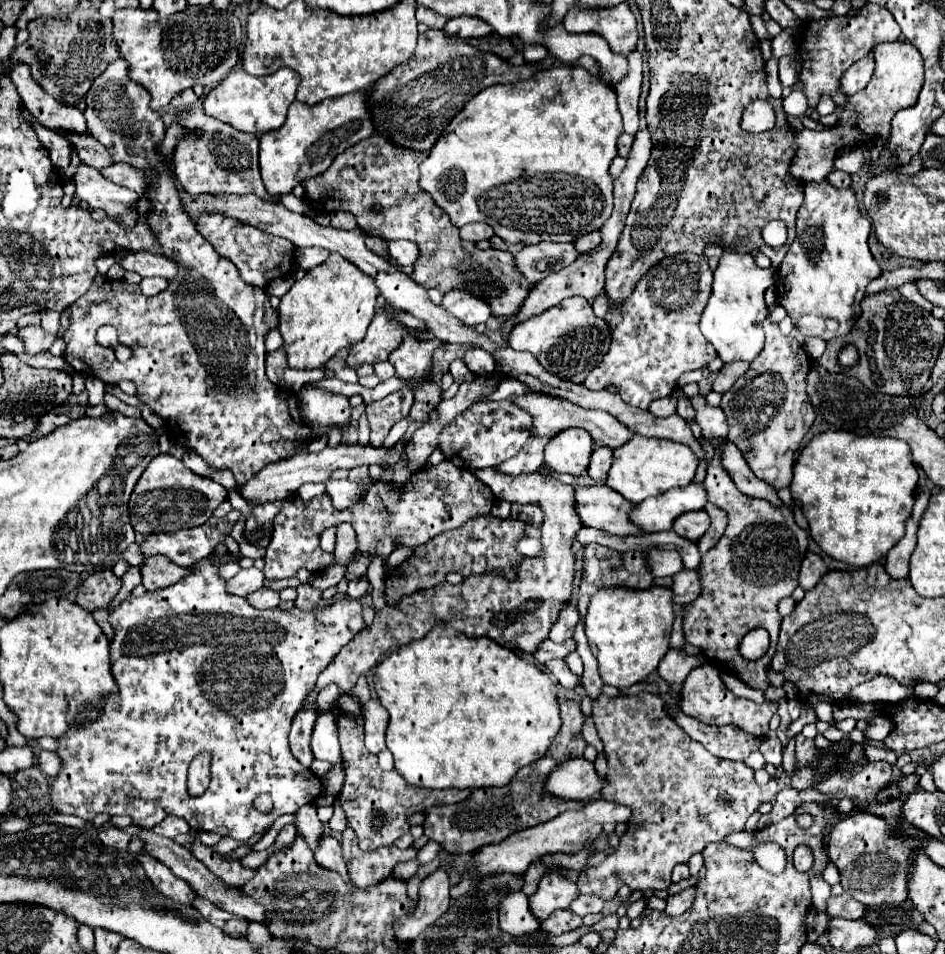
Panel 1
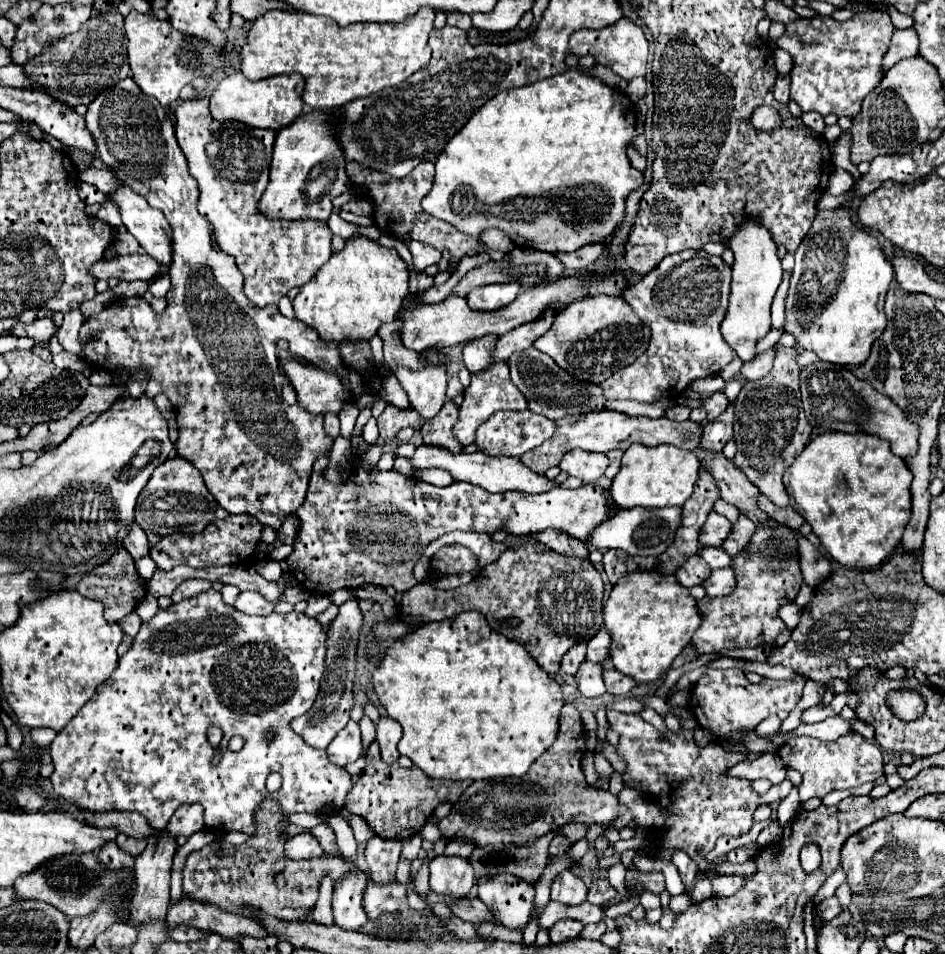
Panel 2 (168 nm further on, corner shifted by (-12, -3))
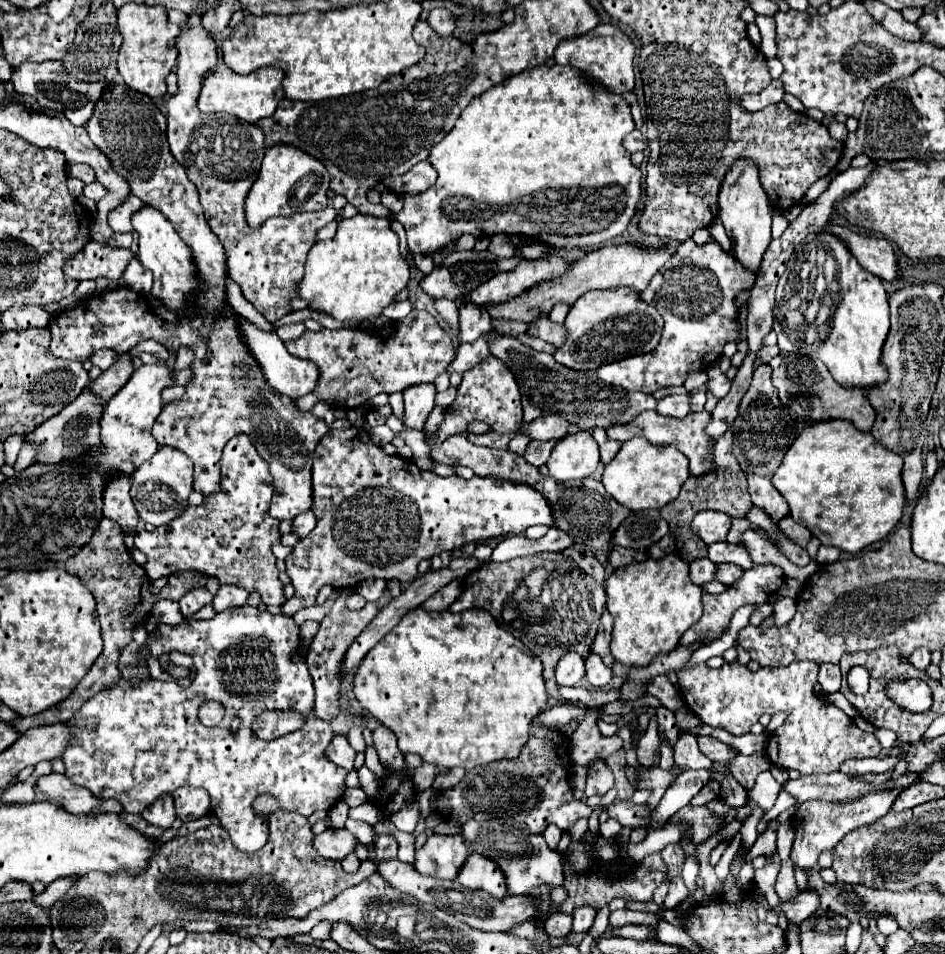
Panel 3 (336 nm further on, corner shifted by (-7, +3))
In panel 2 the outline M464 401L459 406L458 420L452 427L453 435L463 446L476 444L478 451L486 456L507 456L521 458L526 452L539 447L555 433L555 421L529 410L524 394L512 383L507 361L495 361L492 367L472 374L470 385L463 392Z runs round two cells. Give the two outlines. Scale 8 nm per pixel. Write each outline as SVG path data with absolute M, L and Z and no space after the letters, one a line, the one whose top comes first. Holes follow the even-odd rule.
M495 361L492 367L477 374L472 374L470 385L463 392L464 401L459 406L458 420L452 427L453 435L463 446L472 444L475 440L475 432L480 424L488 420L496 411L512 410L525 411L527 401L519 388L512 383L507 361Z
M529 410L525 411L496 411L475 432L474 444L478 451L486 456L507 456L521 458L526 452L539 447L555 433L555 421Z

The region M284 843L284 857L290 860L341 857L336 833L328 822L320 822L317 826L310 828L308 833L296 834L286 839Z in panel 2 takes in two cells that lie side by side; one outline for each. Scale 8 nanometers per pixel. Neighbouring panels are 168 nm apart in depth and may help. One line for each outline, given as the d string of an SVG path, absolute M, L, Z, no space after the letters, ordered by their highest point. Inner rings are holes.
M320 822L317 826L310 828L308 833L312 834L318 840L323 850L323 858L341 857L336 840L336 833L332 830L330 823Z
M296 834L286 839L284 843L284 857L290 860L313 860L323 857L322 847L312 834Z

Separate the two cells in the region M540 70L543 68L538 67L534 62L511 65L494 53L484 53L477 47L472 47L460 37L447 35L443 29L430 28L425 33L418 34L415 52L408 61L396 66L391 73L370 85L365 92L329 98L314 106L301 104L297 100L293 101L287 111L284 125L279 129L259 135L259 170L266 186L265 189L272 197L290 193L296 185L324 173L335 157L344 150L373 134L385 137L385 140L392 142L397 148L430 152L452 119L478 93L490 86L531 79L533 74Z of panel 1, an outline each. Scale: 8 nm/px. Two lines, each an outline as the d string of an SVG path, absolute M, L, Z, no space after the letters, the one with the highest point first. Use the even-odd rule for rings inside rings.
M430 28L425 33L418 34L415 52L412 57L408 58L408 61L396 66L391 73L388 73L387 76L382 77L365 90L365 104L369 112L369 118L373 123L374 134L385 137L385 140L392 142L397 148L427 153L433 149L434 143L452 119L478 93L490 86L531 79L533 74L540 72L540 70L543 70L543 68L538 67L534 62L511 65L507 60L505 61L494 53L484 53L477 47L472 47L460 37L447 35L443 29Z
M354 92L314 106L293 101L284 125L259 135L259 170L268 195L280 197L290 193L296 185L324 173L344 150L373 136L373 123L365 100L365 92Z

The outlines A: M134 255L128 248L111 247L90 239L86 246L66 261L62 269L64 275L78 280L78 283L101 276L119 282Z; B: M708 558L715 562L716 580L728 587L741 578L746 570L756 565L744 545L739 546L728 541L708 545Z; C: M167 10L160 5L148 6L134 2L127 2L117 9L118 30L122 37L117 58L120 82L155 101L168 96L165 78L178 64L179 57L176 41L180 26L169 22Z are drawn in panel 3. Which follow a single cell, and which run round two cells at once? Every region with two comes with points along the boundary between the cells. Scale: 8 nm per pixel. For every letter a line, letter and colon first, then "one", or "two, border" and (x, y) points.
A: one
B: two, border (716, 565), (718, 563), (731, 562), (740, 565), (745, 570)
C: one

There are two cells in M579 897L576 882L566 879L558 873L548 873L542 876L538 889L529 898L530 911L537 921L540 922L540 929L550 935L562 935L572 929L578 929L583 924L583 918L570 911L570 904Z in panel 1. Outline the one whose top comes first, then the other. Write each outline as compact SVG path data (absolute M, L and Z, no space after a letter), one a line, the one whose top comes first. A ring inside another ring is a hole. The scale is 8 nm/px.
M548 873L542 876L536 893L529 898L530 911L541 922L557 909L569 908L578 897L576 882L558 873Z
M557 909L551 916L540 922L540 929L550 935L562 935L572 929L578 929L583 924L583 918L567 909Z

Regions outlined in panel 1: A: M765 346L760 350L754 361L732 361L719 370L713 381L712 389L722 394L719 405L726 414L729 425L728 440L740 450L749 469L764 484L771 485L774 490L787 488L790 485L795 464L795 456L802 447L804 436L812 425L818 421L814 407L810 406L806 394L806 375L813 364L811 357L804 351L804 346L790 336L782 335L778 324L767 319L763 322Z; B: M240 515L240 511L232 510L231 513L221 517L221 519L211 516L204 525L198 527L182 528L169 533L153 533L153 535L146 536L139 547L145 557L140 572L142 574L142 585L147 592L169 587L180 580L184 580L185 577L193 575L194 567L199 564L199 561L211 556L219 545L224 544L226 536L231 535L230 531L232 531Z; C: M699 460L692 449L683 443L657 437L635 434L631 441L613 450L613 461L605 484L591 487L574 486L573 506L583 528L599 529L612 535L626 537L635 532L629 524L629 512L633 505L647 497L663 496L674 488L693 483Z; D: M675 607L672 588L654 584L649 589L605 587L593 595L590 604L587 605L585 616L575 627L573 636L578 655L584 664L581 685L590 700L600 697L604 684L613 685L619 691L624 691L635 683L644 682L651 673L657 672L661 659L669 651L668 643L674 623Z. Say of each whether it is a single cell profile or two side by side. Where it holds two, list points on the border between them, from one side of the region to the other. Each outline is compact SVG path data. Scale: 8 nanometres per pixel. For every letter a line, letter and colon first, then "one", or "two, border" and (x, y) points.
A: two, border (749, 363), (748, 370), (722, 394)
B: two, border (145, 558), (151, 555), (165, 555), (179, 566), (193, 568)
C: two, border (604, 484), (613, 488), (633, 504)
D: two, border (582, 619), (588, 646), (596, 659), (599, 677), (605, 683)

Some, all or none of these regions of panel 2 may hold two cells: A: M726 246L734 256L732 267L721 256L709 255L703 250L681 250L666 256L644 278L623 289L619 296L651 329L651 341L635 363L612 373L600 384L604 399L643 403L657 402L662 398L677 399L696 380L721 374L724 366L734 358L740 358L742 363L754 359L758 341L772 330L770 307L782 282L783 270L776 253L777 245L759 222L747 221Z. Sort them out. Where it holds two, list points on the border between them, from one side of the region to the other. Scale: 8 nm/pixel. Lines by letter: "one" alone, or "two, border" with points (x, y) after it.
A: two, border (731, 267), (728, 302), (725, 314), (720, 322), (719, 331), (737, 356)

